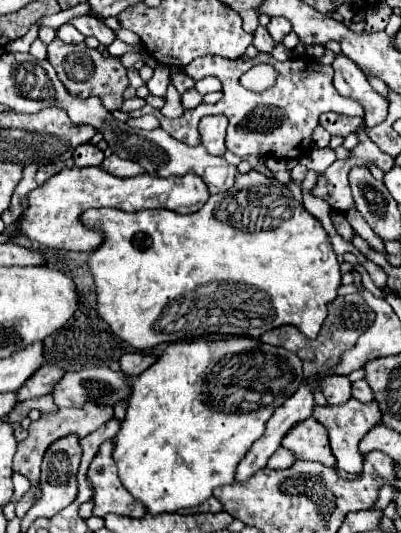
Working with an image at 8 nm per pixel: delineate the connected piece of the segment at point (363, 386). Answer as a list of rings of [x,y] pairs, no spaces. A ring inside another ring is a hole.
[[[359,380],[353,384],[353,398],[357,398],[359,402],[371,402],[373,400],[373,392],[371,386],[365,380]]]

